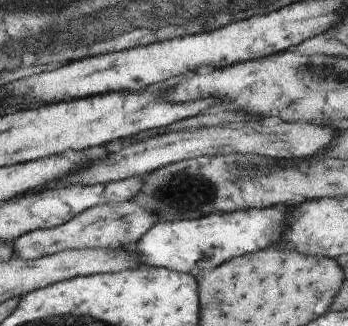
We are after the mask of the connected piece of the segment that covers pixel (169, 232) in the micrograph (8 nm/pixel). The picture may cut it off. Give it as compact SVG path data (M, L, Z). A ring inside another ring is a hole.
M268 207L268 209L250 209L250 211L234 211L230 215L210 215L202 219L180 220L151 225L137 242L128 246L134 248L141 257L141 263L166 267L172 271L210 271L218 263L242 253L256 251L260 247L270 245L278 239L278 231L282 231L284 207Z

